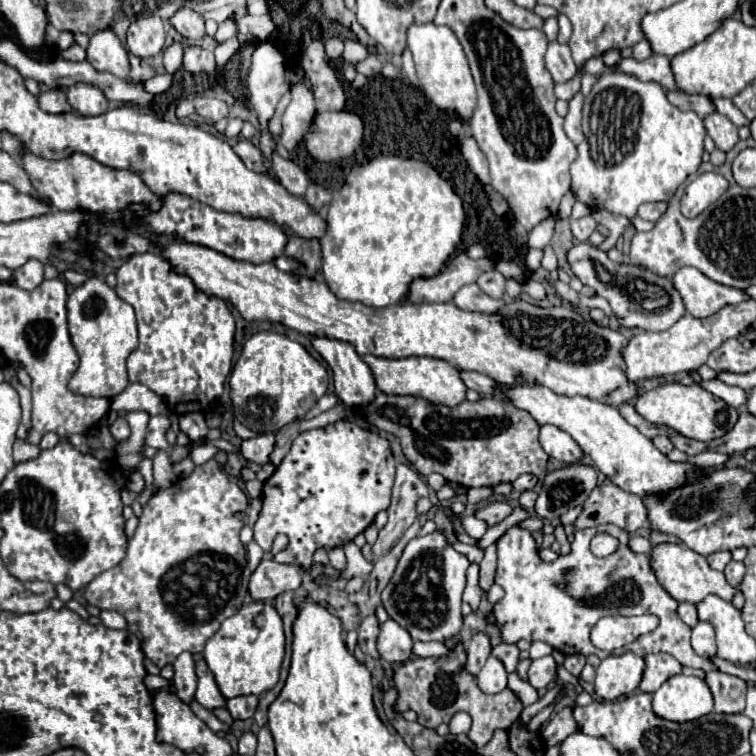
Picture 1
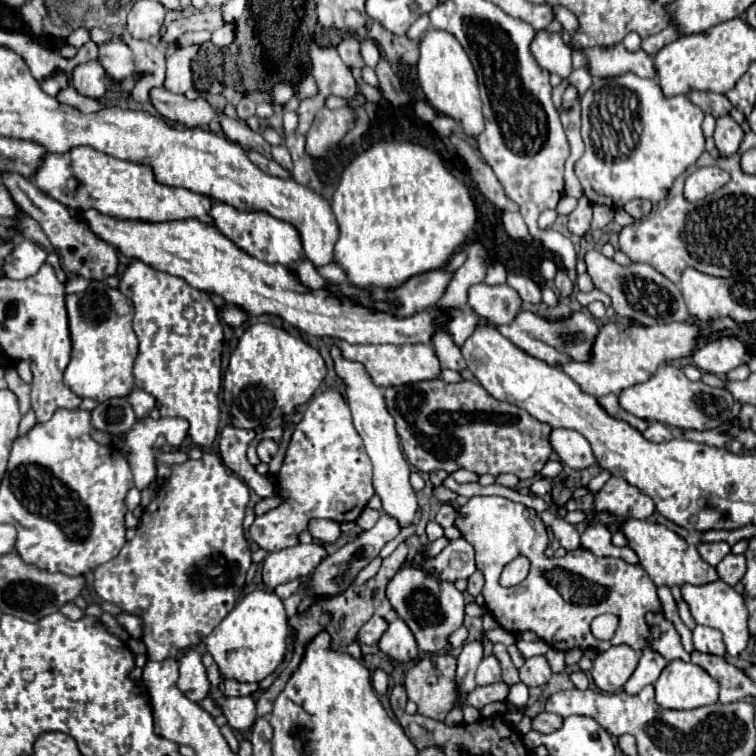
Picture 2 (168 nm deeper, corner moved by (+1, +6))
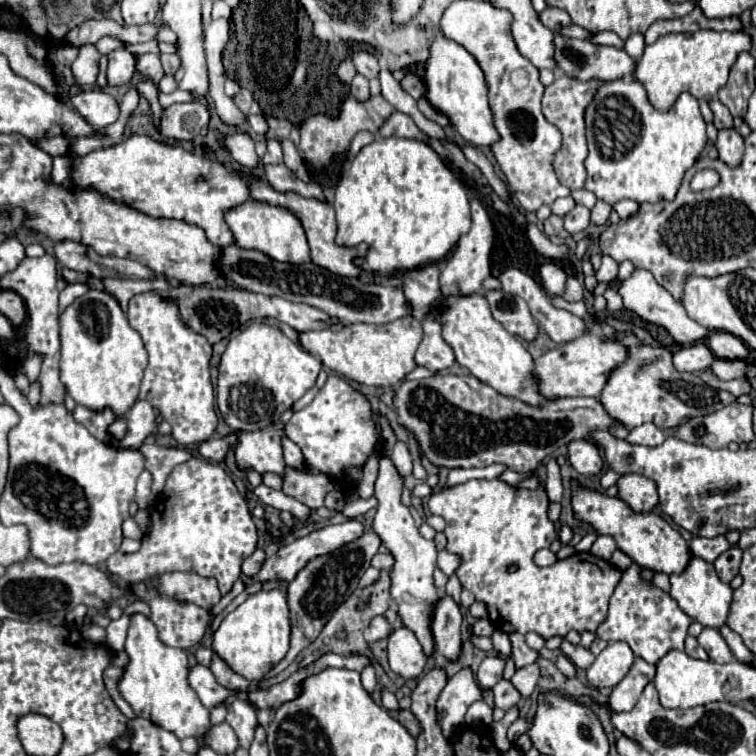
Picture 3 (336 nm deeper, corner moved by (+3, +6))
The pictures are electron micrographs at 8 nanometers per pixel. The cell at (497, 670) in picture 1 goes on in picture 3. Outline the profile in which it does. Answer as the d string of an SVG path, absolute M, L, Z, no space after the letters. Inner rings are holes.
M499 655L493 657L485 657L479 665L477 671L477 681L481 689L491 689L501 677L503 677L503 667L505 667L505 659Z

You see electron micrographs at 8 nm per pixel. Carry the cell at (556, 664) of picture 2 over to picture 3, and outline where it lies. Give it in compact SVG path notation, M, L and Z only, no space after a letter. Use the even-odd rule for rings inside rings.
M511 633L509 639L511 639L511 645L513 645L515 667L525 667L525 665L529 665L529 663L535 663L535 661L541 657L539 651L527 647L527 643L525 643L525 639L523 639L521 633Z

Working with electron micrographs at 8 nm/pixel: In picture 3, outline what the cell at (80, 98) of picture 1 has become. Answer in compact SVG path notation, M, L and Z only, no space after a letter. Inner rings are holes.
M83 45L79 49L79 57L73 61L73 77L79 87L83 85L95 85L97 73L99 73L99 59L101 55L97 53L95 45Z

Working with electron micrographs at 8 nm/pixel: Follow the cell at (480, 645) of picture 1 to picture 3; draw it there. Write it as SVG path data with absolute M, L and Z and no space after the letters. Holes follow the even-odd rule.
M469 667L459 669L445 685L437 701L439 725L445 737L457 733L463 727L463 717L475 701L481 699L481 689L473 679L473 671Z

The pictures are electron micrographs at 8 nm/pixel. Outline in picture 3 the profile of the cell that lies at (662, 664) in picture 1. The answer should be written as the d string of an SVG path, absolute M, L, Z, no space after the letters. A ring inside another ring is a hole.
M637 657L629 673L623 677L621 683L615 685L613 693L609 695L609 707L613 711L631 711L639 701L643 687L649 681L653 681L653 677L655 677L655 665Z

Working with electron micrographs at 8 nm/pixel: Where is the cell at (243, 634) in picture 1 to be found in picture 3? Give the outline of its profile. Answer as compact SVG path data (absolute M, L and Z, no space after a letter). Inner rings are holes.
M279 589L259 591L247 597L237 609L225 615L219 629L213 633L213 651L241 677L259 681L277 665L289 649L289 609L285 595Z

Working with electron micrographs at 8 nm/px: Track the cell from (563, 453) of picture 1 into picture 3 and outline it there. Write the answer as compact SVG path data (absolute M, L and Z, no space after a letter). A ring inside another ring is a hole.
M577 439L567 445L569 451L569 463L573 469L581 475L597 475L603 467L603 459L599 455L599 449L587 441L587 439Z

